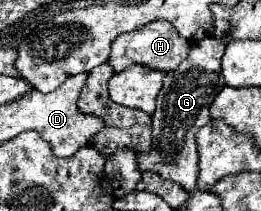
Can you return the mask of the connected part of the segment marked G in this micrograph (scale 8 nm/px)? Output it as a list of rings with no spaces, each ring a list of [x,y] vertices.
[[[216,38],[200,40],[192,44],[188,58],[174,70],[164,76],[164,86],[158,94],[156,112],[152,116],[152,148],[146,154],[138,156],[140,170],[150,170],[164,176],[170,182],[176,182],[186,192],[196,188],[198,178],[198,150],[196,150],[196,132],[210,122],[210,104],[212,98],[222,90],[220,58],[224,54],[224,44]]]

